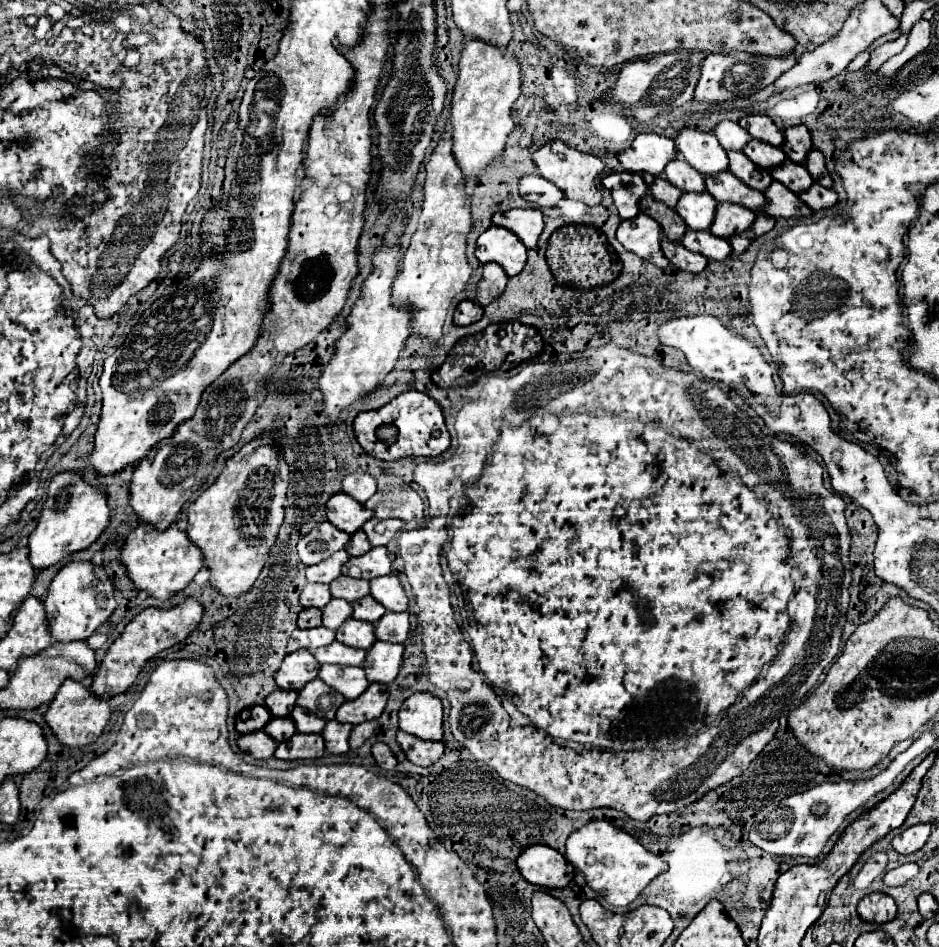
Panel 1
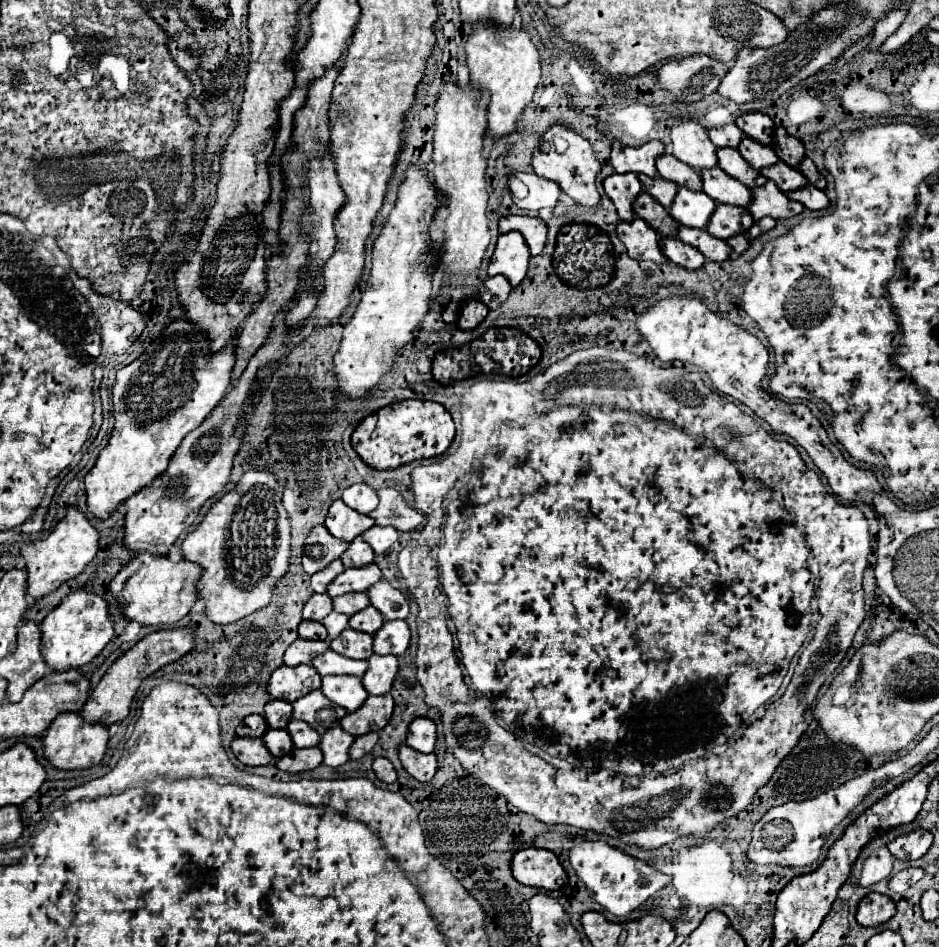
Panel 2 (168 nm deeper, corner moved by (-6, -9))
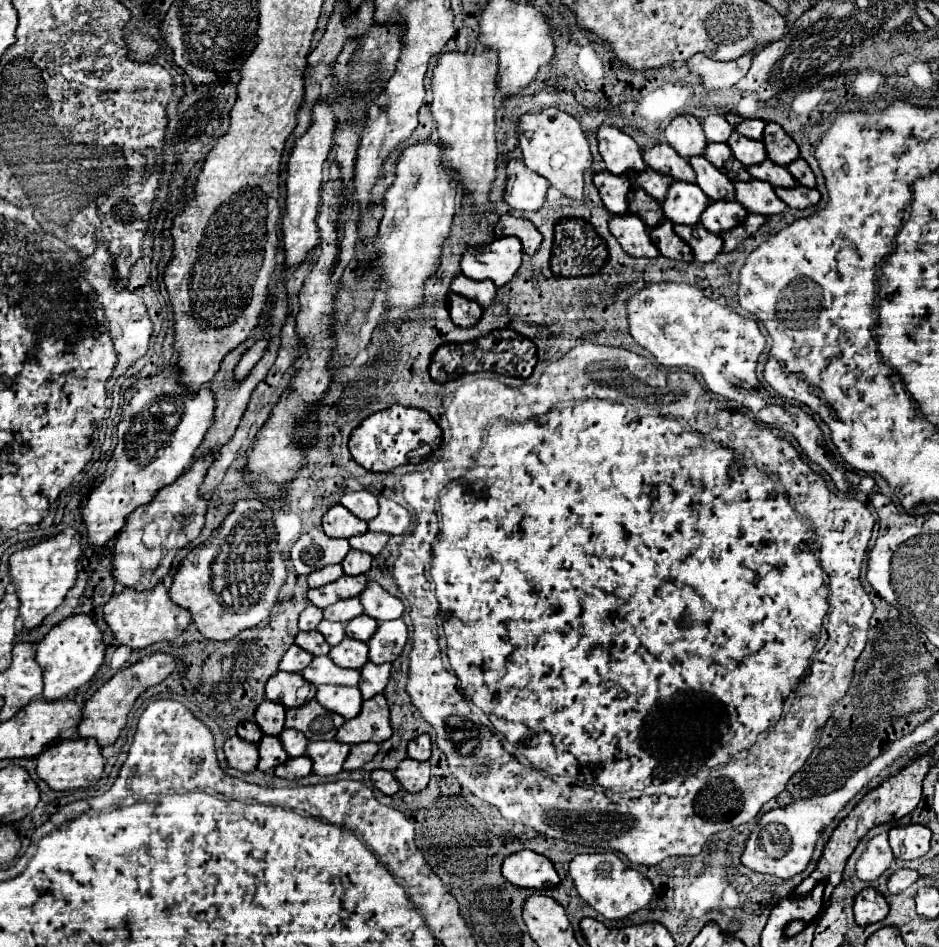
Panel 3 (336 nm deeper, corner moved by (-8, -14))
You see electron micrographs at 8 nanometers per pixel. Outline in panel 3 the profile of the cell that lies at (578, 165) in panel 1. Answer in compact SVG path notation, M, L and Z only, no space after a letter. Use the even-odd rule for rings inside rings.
M558 107L528 111L520 117L516 135L522 147L522 159L528 169L546 177L550 185L560 189L566 197L584 199L584 191L582 191L584 169L592 165L592 155L590 155L588 139L572 115L560 111Z

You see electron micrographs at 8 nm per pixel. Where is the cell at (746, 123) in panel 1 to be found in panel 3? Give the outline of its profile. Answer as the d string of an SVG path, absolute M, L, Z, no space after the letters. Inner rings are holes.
M728 113L726 121L740 135L744 135L748 139L758 139L758 141L762 139L762 131L764 131L764 125L766 125L762 119L744 119L744 117L738 117L736 113Z

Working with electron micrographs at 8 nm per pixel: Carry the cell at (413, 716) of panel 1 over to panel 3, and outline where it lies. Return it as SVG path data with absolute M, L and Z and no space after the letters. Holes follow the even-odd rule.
M418 735L408 743L408 757L416 761L430 759L430 735Z

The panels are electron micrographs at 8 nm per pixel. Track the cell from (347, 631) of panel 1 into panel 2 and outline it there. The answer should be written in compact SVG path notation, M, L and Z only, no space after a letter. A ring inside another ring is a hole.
M352 628L344 630L340 638L332 640L330 648L346 658L356 658L356 660L368 660L374 654L372 636L366 632L354 632Z

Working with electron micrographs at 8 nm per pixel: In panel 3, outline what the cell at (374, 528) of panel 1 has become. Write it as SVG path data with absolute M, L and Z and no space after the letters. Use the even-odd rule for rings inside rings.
M362 533L362 535L356 535L356 537L350 537L350 547L352 549L358 549L358 551L366 551L370 555L378 555L382 551L382 547L386 545L386 541L390 539L390 535L386 533Z

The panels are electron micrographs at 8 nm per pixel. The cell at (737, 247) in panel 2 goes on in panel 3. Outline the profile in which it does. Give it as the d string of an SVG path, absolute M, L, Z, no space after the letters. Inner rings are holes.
M738 225L738 227L734 227L732 231L726 231L726 233L720 235L720 237L722 237L722 241L724 241L722 251L724 251L724 253L730 253L730 251L734 251L734 249L748 237L748 233L746 233L746 229L744 229L742 225Z

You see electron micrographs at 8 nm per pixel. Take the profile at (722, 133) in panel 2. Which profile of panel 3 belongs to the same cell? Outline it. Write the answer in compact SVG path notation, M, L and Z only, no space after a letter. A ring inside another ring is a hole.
M706 115L702 119L702 129L704 129L708 141L718 141L718 143L726 141L728 135L732 133L730 123L722 115Z

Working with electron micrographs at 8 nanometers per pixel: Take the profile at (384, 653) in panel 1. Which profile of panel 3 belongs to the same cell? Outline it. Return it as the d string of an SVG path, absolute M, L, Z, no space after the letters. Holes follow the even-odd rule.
M368 661L362 669L360 669L360 681L358 681L358 689L362 693L364 699L372 699L374 695L382 693L386 683L390 677L390 663L382 663L382 665L374 665L372 661Z

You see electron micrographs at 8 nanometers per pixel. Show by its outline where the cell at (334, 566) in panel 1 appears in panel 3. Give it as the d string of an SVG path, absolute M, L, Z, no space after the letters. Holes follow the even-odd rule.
M342 565L322 567L322 569L318 569L318 571L314 571L314 573L308 575L308 585L310 585L310 587L322 587L322 585L326 585L326 583L332 583L332 581L340 579L342 575L344 575Z

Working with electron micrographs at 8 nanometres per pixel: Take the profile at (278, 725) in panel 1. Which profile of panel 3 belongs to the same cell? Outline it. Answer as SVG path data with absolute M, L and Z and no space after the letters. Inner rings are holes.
M272 735L262 737L262 741L258 743L258 753L260 753L260 761L258 761L256 769L260 769L260 771L272 771L274 767L278 767L280 763L284 763L288 759L284 747L280 745L280 739L272 737Z

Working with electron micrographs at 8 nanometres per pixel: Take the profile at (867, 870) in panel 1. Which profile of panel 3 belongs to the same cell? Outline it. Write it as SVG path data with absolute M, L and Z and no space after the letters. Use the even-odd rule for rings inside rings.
M880 833L868 841L862 857L856 863L856 875L862 881L874 881L890 867L892 861L894 855L888 845L888 833Z

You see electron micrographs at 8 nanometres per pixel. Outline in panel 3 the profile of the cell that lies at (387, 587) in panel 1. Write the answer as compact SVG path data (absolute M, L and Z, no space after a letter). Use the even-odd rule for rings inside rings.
M368 581L358 599L364 607L364 613L374 617L376 621L390 621L402 617L404 611L402 601L384 591L376 581Z

